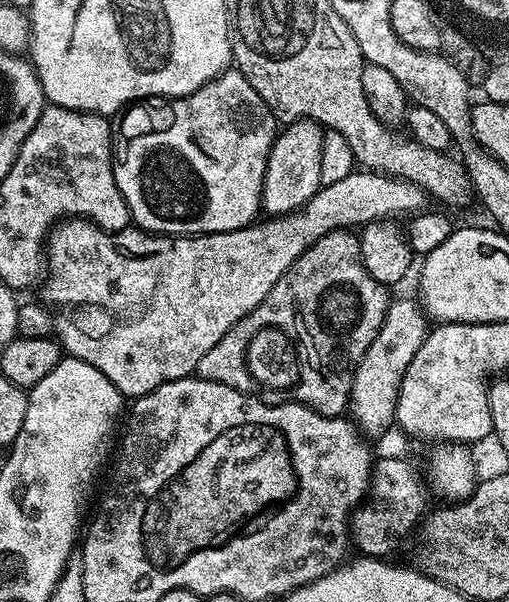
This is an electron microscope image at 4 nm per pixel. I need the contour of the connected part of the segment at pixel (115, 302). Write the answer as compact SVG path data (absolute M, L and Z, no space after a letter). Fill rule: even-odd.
M355 171L348 175L348 179L340 179L337 183L332 183L331 185L323 185L322 188L316 191L316 195L312 195L312 199L308 199L308 203L304 203L298 209L293 209L291 213L284 213L281 215L271 216L270 221L262 221L259 220L257 223L251 223L246 226L245 229L233 229L232 231L228 231L227 233L204 233L201 235L178 235L178 236L170 236L163 235L160 233L148 233L145 229L140 229L137 227L127 227L125 229L120 230L118 233L108 233L105 229L101 229L100 226L94 224L93 221L89 219L62 219L57 222L49 230L48 233L48 269L50 265L50 269L55 273L56 276L62 277L62 290L59 291L58 297L62 301L49 301L45 302L46 310L50 312L50 320L52 322L53 332L56 334L57 340L60 342L63 350L73 360L75 361L83 361L84 363L88 363L92 367L96 367L96 371L100 371L103 375L106 376L121 391L123 398L126 399L137 399L145 395L145 393L150 393L156 387L160 387L165 381L178 381L182 377L189 377L191 374L195 372L198 368L198 364L200 363L200 359L203 355L208 355L208 351L212 351L212 347L216 347L216 343L220 343L220 339L222 338L222 334L226 332L227 329L231 329L233 325L236 324L240 319L244 319L244 315L248 315L255 309L257 305L259 305L263 299L268 295L268 291L272 291L272 287L275 283L280 279L280 275L284 275L284 271L288 271L288 267L292 267L292 263L308 248L312 243L316 243L321 239L324 235L328 235L332 231L336 231L337 229L349 229L353 230L355 227L361 227L363 225L368 224L370 221L379 221L381 219L389 218L391 215L398 215L394 213L408 213L407 215L413 214L415 211L421 210L423 208L422 200L424 200L424 194L419 185L414 184L412 181L403 181L397 177L386 176L380 173L376 173L373 171Z

